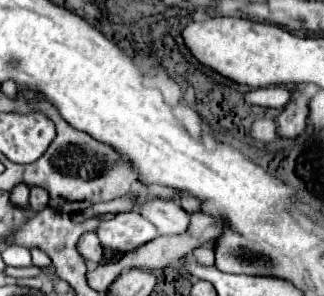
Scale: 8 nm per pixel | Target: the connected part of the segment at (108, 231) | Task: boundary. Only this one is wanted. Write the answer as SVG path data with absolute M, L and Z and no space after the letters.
M138 212L116 214L114 218L100 222L100 226L96 228L96 234L98 234L102 246L116 248L122 254L128 250L134 250L140 244L146 244L158 236L154 224Z

